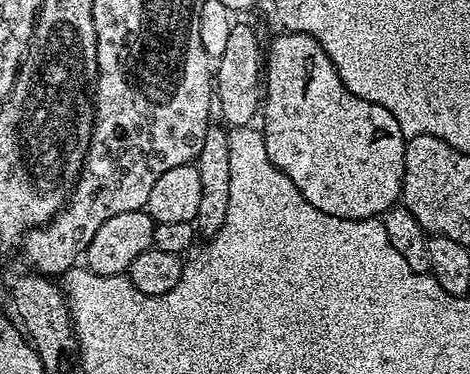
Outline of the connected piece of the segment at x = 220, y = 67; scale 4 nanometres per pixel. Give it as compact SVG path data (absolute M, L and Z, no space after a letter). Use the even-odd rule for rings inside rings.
M234 21L223 54L215 62L215 106L226 127L252 126L263 102L263 42L245 22Z

